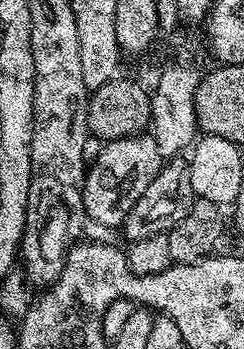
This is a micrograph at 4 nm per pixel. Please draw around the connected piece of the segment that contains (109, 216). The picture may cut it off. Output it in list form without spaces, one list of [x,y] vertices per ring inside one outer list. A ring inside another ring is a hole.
[[[152,134],[129,135],[126,139],[111,139],[97,155],[97,160],[88,164],[83,185],[85,214],[101,227],[120,228],[127,213],[143,197],[143,189],[155,181],[163,166],[163,158]]]

